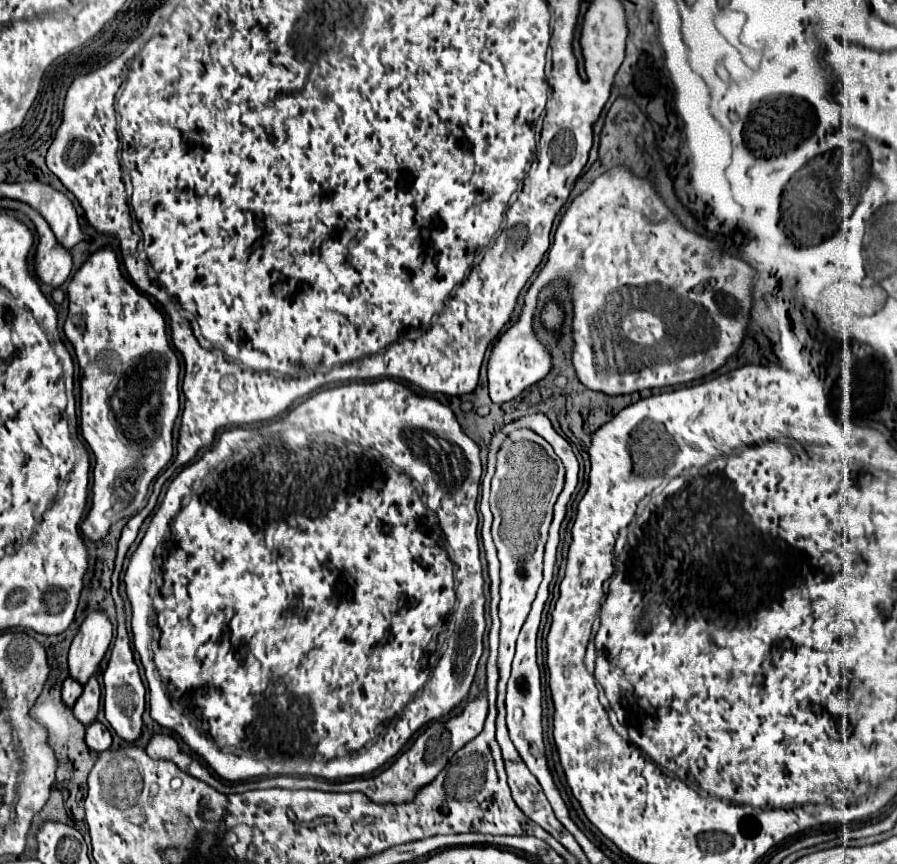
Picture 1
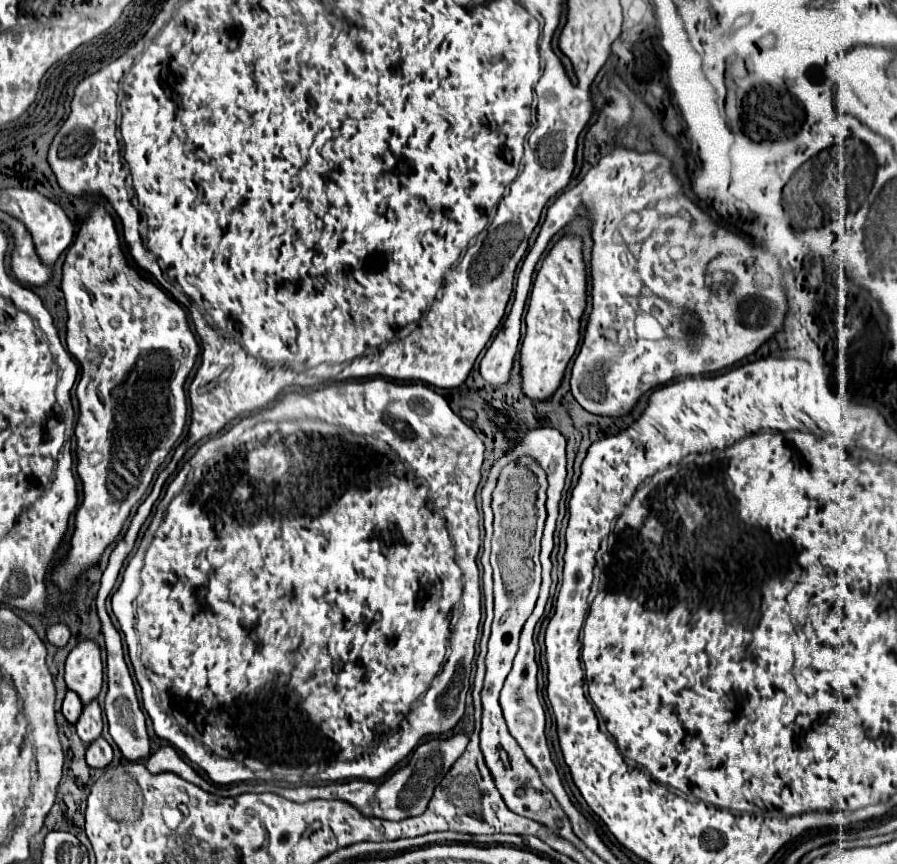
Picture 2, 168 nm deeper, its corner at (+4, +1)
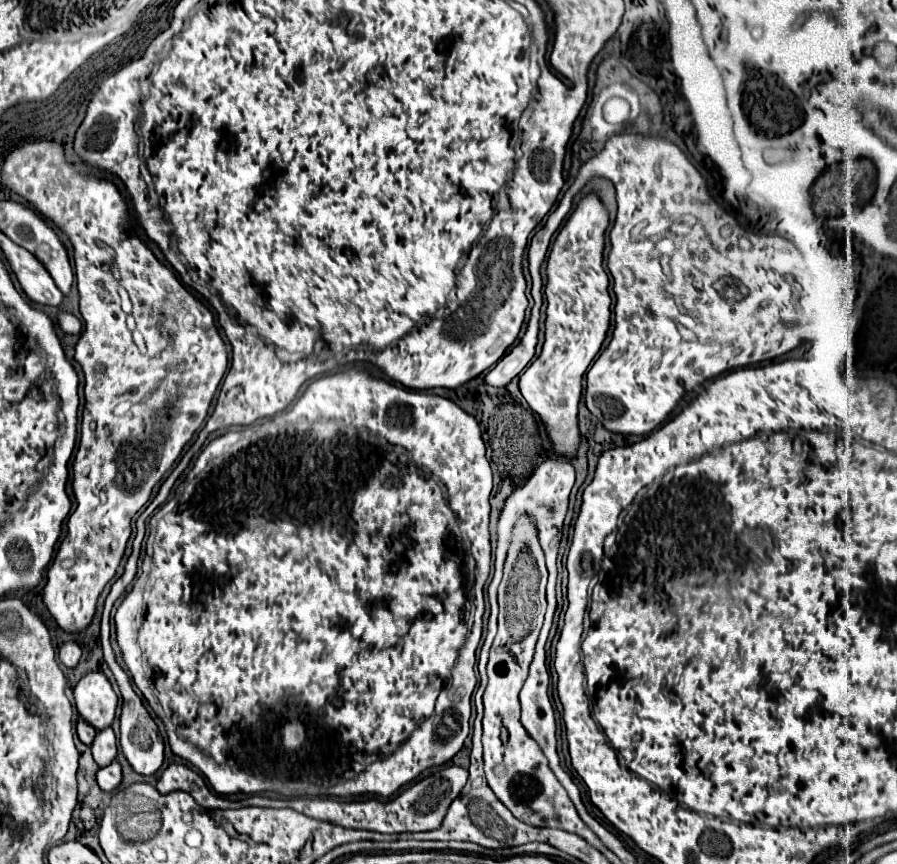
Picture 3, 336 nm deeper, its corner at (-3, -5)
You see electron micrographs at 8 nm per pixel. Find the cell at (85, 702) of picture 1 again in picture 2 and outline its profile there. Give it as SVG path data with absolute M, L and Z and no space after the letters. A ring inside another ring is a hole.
M91 702L91 706L83 708L83 714L79 718L77 726L77 734L79 738L89 746L91 742L95 742L101 736L103 730L103 720L101 720L101 708L97 702Z

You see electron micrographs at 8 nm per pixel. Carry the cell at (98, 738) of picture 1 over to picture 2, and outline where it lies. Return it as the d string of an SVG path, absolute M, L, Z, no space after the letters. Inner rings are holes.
M99 738L99 742L93 742L91 748L87 748L87 764L91 768L105 768L113 760L113 750L105 738Z

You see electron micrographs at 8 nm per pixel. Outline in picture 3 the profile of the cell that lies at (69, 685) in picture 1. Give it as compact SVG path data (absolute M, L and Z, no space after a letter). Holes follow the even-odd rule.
M78 718L78 722L76 722L76 732L78 732L78 738L80 738L86 746L90 746L92 740L94 740L96 728L94 728L92 724L86 724L82 718Z

